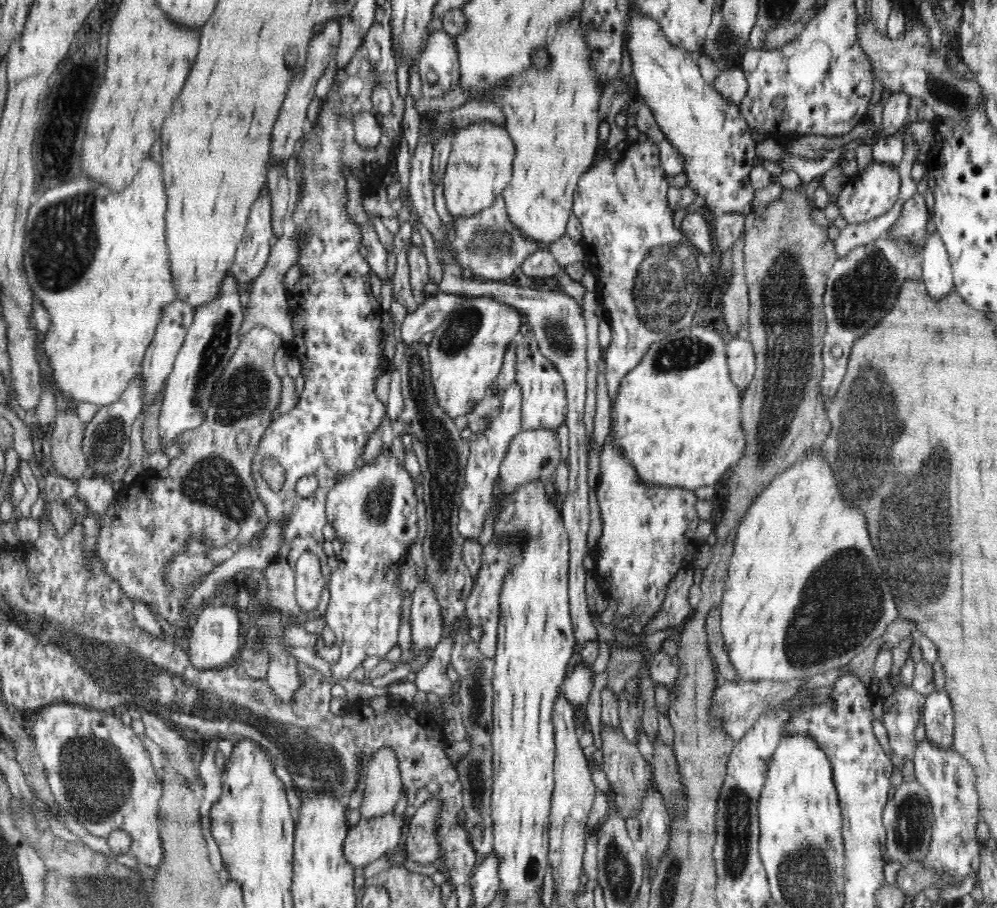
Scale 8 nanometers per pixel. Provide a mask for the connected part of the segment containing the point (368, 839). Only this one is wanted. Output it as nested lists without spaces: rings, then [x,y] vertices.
[[[388,812],[374,819],[360,818],[346,833],[342,853],[353,867],[366,867],[381,855],[395,849],[403,837],[404,816]]]

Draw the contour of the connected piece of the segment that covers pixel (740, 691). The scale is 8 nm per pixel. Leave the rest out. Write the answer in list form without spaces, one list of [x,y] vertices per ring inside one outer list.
[[[792,679],[789,681],[743,681],[743,682],[728,682],[720,681],[718,687],[712,696],[712,706],[710,706],[710,713],[714,719],[722,721],[722,729],[724,733],[730,735],[730,739],[737,742],[746,731],[756,722],[760,713],[766,707],[778,707],[780,703],[788,698],[792,698],[800,686],[806,684],[806,679]]]

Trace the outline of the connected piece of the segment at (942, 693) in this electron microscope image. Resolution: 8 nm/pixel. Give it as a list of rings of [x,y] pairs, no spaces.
[[[945,688],[935,690],[926,697],[923,715],[925,736],[942,749],[952,747],[955,722],[952,703]]]

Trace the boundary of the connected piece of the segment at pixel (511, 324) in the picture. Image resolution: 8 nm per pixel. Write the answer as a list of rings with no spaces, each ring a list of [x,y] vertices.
[[[467,296],[449,312],[440,328],[433,334],[432,341],[426,346],[429,354],[430,377],[432,377],[432,389],[438,399],[438,407],[444,409],[446,415],[455,417],[471,414],[471,408],[475,407],[484,397],[492,392],[496,377],[502,368],[504,354],[512,340],[519,336],[520,327],[524,324],[523,317],[514,307],[509,307],[498,299],[489,296]]]

